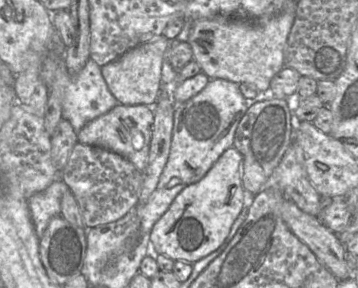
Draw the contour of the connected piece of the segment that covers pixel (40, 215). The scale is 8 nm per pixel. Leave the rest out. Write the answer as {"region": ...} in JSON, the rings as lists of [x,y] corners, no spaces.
{"region":[[[60,177],[45,190],[29,198],[31,219],[39,239],[43,236],[51,218],[60,215],[61,198],[67,190],[70,190],[69,187]]]}

